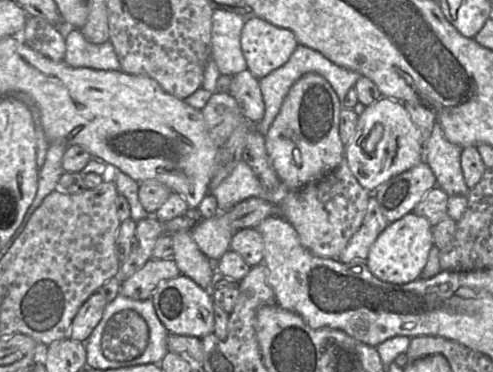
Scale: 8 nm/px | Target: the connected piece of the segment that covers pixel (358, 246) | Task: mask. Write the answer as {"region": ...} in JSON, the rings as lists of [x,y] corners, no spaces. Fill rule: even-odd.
{"region":[[[371,194],[360,228],[351,237],[337,259],[343,263],[351,262],[354,259],[366,260],[371,246],[388,224],[379,208],[377,199]]]}

